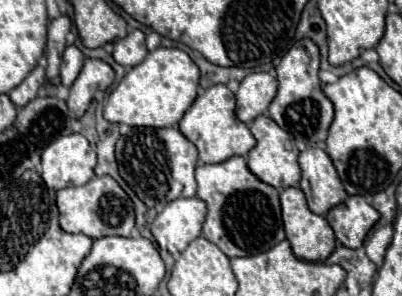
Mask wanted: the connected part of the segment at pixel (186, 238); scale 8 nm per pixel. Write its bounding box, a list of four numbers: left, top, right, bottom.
[151,198,207,254]

